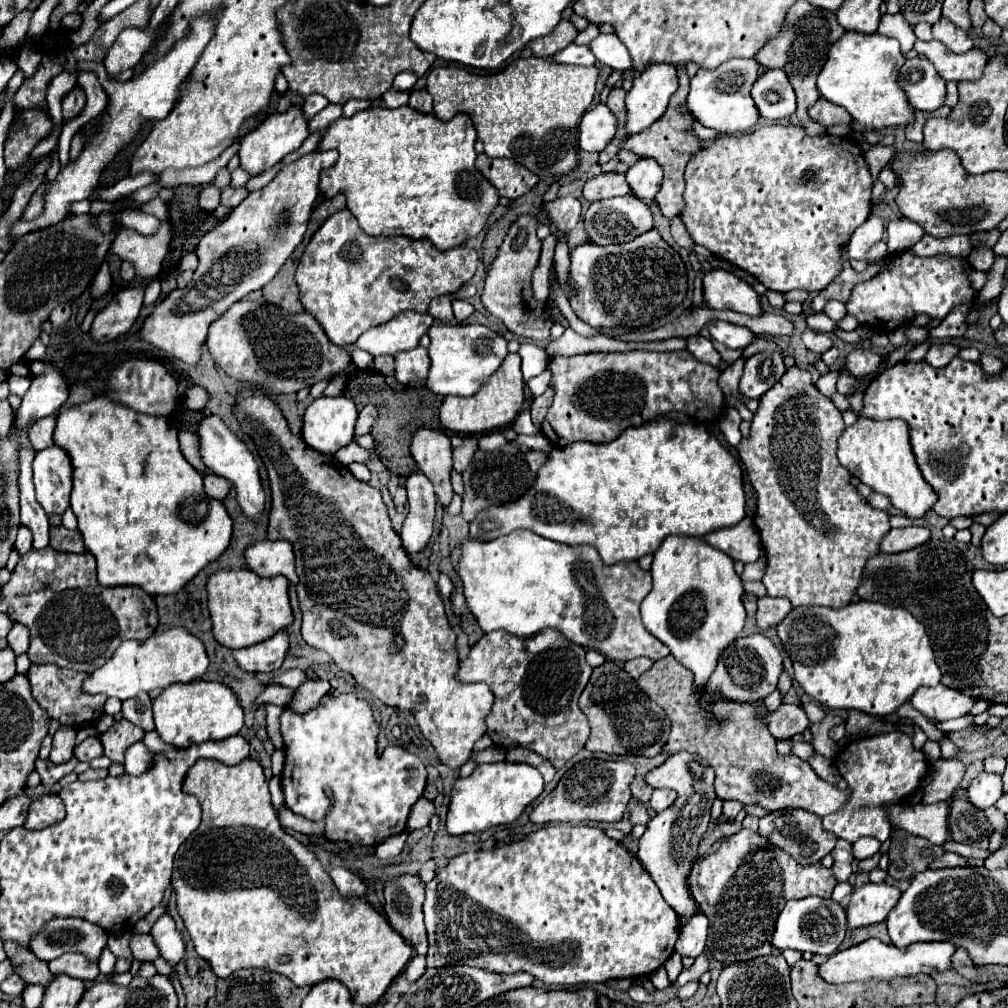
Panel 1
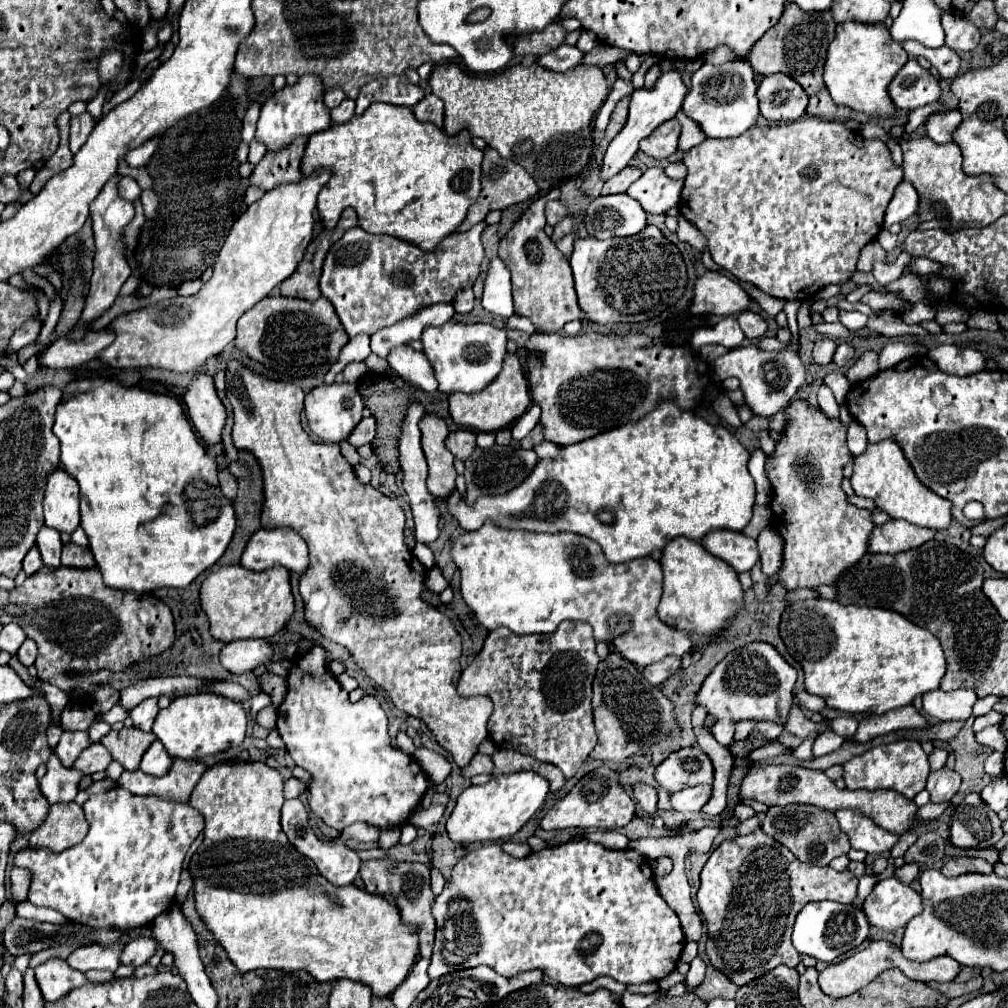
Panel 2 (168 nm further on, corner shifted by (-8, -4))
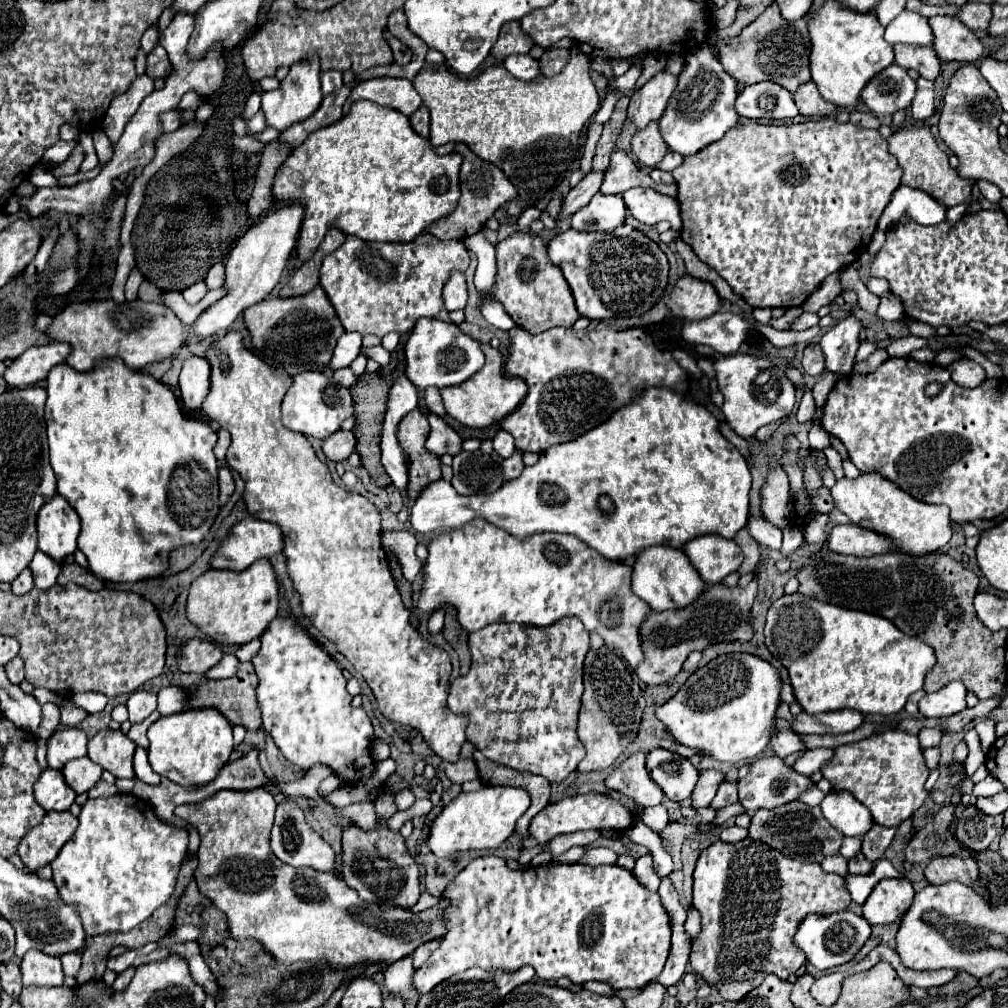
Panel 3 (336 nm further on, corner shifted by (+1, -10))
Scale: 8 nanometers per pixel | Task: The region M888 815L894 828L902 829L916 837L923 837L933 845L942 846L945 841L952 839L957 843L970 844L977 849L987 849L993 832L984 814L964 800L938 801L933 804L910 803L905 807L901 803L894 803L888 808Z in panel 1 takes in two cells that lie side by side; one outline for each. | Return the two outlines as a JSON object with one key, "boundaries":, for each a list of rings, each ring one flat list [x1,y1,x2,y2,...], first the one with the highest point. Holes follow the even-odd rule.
{"boundaries":[[[950,802,948,825,950,838,957,843,970,844,977,849,987,849,993,832,984,814,969,802]],[[938,801,933,804,914,804,903,806,894,803,888,808,888,819,894,828,902,829,916,837,942,846,950,840,948,825,950,802]]]}

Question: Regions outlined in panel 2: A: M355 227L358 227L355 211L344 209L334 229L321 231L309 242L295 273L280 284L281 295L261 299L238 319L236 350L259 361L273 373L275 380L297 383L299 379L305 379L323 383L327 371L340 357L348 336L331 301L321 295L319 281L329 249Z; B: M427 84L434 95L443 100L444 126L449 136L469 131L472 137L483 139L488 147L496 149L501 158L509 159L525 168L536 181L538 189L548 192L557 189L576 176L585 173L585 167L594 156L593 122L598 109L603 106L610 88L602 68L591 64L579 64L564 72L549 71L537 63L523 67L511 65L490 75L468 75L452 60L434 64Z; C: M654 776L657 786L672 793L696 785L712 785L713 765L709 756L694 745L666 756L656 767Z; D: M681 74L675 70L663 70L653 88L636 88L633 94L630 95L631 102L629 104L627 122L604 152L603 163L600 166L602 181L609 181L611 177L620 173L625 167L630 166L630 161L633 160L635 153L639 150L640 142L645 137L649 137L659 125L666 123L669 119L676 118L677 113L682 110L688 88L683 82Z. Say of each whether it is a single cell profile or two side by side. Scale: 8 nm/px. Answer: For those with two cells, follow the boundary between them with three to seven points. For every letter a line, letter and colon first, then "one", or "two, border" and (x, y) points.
A: two, border (281, 295), (297, 296), (306, 300), (314, 300), (321, 295)
B: one
C: one
D: one

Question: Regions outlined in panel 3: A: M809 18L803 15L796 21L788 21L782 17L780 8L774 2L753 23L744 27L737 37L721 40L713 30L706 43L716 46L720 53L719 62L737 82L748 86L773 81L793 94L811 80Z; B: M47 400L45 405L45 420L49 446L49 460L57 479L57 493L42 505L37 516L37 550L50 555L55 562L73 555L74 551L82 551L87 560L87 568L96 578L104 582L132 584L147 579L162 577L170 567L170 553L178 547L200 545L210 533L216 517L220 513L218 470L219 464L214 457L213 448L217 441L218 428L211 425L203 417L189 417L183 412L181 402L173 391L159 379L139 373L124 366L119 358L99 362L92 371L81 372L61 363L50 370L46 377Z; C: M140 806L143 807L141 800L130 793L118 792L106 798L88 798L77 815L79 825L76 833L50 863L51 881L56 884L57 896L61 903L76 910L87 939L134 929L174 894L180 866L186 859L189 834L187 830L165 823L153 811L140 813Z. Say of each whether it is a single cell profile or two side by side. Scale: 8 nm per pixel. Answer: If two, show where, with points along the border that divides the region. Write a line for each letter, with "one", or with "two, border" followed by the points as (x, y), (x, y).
A: one
B: two, border (57, 493), (59, 492), (65, 498), (80, 520), (80, 528), (76, 536), (77, 549)
C: one

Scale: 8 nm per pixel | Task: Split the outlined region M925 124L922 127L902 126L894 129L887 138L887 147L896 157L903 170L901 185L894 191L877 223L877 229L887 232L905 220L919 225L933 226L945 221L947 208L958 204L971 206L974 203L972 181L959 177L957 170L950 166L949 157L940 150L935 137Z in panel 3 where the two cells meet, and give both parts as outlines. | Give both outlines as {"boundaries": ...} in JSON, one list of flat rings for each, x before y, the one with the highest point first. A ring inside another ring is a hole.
{"boundaries":[[[925,124,922,127,902,126,894,129,892,135,887,138,888,151,896,157,903,170,901,184,924,191,924,194,930,195,937,203,941,203,947,208,962,203,971,206,974,203,972,181,959,177,957,170,950,166,948,155,940,150,932,135]],[[905,185,894,191,877,223,877,229,887,232,905,220,919,225,933,226,945,221,947,207,937,203,933,197]]]}

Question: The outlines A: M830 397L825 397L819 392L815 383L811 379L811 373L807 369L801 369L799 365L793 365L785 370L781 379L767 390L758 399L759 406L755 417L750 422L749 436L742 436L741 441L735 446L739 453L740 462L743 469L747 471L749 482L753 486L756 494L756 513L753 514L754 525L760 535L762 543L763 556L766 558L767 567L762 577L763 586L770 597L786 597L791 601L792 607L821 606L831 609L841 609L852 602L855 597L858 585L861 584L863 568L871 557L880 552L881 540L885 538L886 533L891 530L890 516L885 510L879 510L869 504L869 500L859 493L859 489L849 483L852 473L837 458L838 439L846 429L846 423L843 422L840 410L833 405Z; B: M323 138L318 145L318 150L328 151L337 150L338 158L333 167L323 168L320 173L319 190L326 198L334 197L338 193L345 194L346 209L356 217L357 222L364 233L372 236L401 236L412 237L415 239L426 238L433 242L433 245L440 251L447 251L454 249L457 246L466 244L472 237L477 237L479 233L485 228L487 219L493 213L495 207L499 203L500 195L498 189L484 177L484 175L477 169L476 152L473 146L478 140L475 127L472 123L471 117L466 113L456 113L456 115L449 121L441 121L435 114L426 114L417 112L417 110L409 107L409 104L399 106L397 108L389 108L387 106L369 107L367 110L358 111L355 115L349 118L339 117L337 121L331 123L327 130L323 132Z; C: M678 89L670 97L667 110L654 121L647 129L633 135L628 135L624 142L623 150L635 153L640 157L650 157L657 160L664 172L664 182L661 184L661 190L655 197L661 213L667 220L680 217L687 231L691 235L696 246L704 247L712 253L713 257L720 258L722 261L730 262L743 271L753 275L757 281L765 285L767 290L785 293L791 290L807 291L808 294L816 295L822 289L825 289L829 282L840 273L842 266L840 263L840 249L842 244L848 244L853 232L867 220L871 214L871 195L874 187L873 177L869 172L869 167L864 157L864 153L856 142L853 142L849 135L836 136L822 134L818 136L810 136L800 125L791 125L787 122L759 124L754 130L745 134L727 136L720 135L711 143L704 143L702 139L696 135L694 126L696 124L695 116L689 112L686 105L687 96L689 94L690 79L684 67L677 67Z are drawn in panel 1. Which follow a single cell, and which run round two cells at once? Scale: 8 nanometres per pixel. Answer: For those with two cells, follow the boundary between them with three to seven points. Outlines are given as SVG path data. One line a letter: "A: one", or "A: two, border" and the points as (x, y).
A: one
B: one
C: two, border (705, 143), (687, 162), (684, 168), (685, 186), (682, 197), (685, 205), (680, 216)

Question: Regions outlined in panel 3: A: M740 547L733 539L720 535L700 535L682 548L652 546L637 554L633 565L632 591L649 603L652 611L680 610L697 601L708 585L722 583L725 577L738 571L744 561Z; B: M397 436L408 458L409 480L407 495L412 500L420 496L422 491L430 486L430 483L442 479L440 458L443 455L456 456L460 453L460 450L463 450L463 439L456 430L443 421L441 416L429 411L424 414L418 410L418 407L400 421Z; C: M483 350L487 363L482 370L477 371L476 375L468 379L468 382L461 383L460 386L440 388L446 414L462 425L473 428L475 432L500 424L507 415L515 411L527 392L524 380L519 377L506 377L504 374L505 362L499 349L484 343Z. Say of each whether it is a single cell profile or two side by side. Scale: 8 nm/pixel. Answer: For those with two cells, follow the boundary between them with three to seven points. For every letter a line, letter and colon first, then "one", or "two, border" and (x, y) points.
A: two, border (681, 548), (694, 567), (707, 585)
B: two, border (426, 413), (430, 429), (424, 444), (439, 458)
C: one

